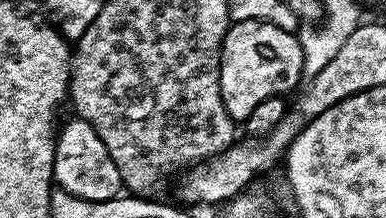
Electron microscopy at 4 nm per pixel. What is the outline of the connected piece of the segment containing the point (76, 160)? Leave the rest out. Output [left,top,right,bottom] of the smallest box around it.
[53,118,123,200]

